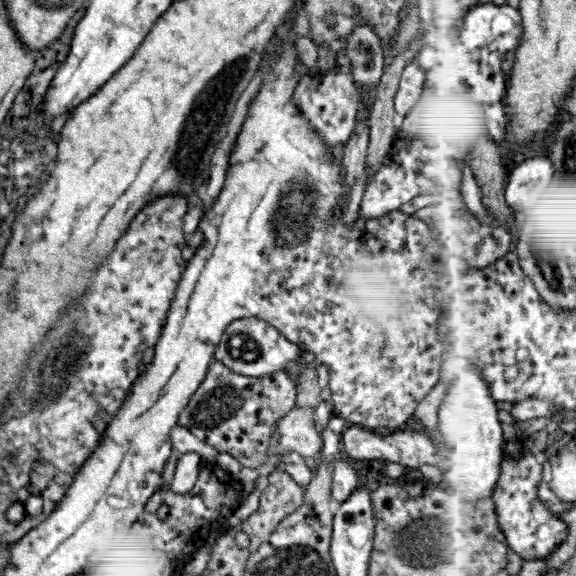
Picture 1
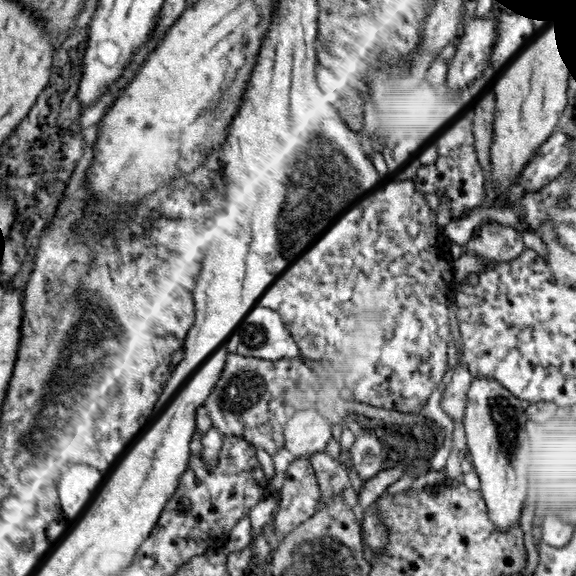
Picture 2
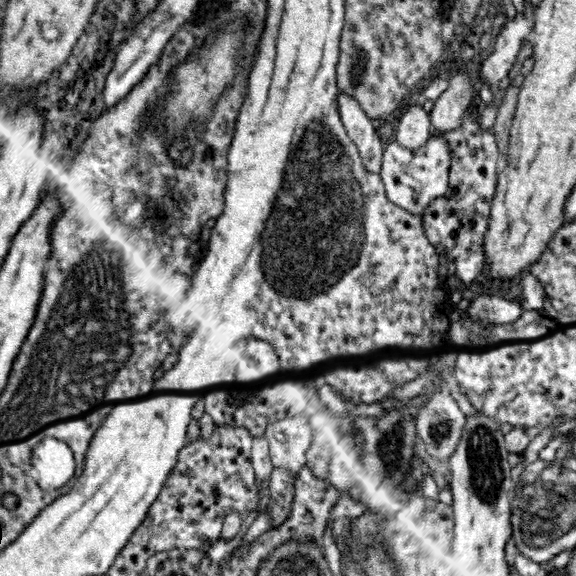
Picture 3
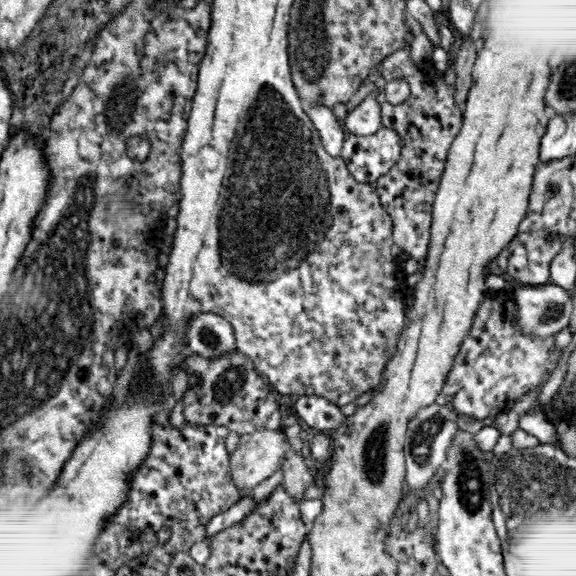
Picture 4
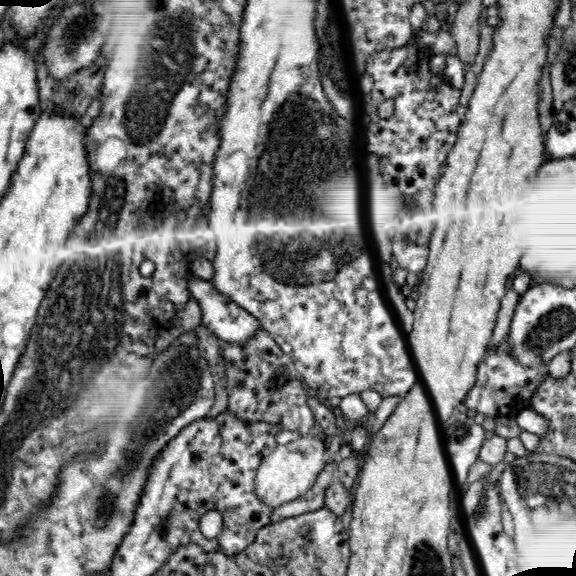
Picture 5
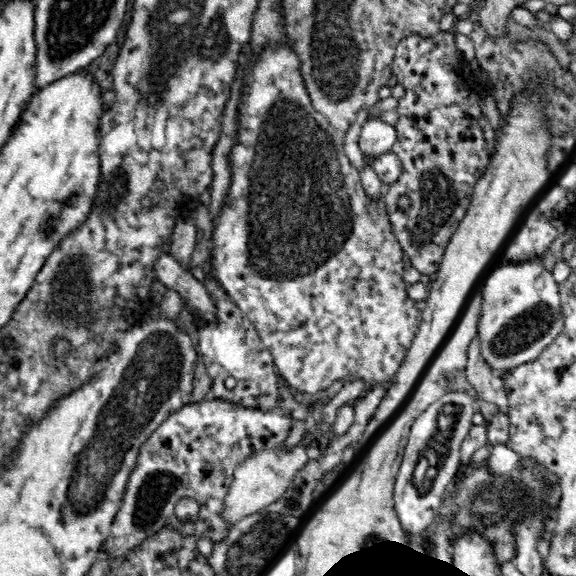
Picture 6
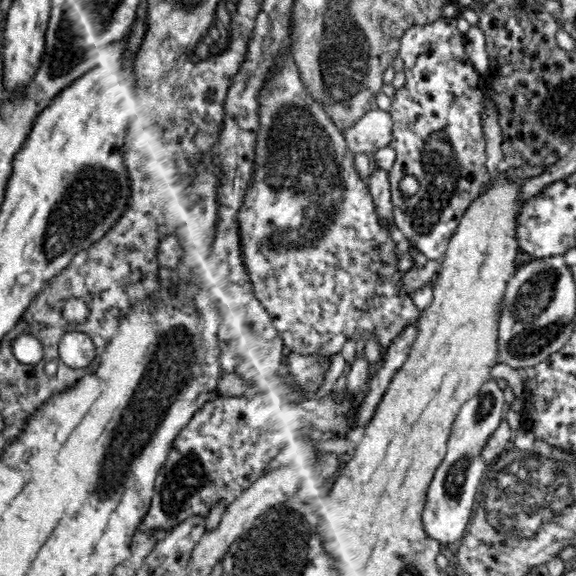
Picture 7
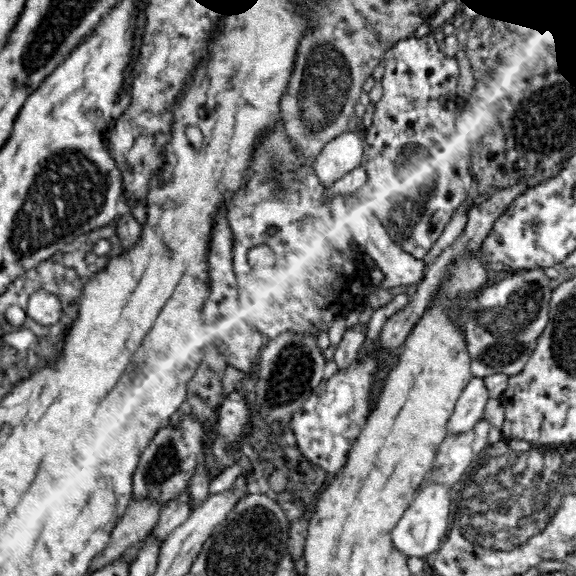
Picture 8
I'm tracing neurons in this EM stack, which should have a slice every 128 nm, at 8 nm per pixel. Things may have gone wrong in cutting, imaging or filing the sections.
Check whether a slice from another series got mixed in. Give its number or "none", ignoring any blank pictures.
none

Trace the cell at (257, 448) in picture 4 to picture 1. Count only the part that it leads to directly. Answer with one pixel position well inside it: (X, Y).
(295, 433)

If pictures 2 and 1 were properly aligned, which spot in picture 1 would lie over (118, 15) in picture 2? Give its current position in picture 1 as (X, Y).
(114, 0)

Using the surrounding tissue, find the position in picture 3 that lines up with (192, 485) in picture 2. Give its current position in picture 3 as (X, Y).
(180, 485)

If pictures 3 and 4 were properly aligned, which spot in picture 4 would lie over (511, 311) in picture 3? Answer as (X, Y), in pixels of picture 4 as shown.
(477, 281)

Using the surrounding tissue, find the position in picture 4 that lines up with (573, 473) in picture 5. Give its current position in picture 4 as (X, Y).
(553, 468)

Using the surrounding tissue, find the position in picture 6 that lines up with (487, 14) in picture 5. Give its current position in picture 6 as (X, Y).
(515, 12)

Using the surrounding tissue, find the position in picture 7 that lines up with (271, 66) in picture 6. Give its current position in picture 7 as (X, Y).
(280, 54)

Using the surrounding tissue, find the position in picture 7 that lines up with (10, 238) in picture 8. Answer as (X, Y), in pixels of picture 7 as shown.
(36, 241)

